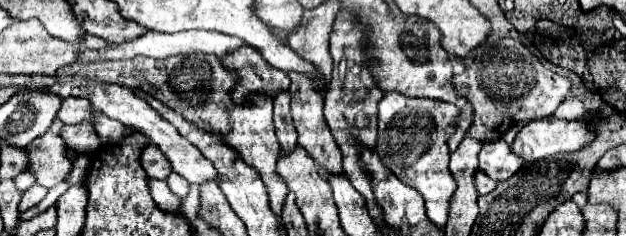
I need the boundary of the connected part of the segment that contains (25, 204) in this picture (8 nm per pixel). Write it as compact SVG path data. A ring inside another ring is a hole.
M32 185L30 189L26 189L24 195L22 195L22 201L20 201L20 213L38 205L46 197L46 193L48 193L48 189L44 189L42 185Z

